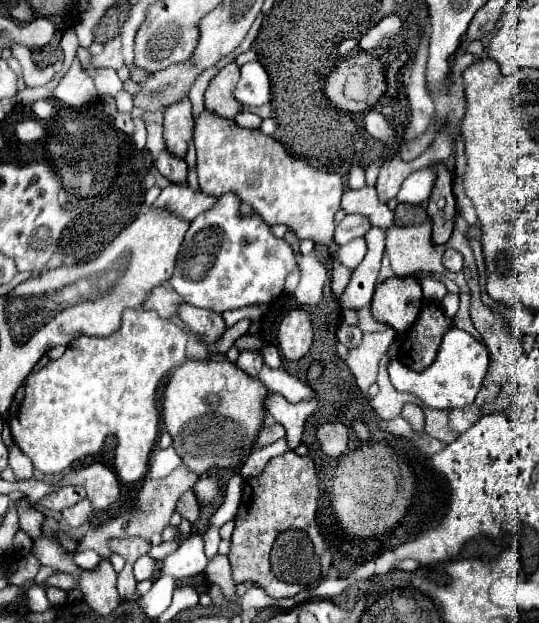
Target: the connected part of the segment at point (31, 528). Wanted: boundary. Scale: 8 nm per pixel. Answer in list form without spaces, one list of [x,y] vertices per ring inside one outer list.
[[[23,500],[19,502],[19,522],[21,522],[21,530],[25,530],[33,540],[41,536],[43,520],[45,520],[45,516],[39,510],[29,508]]]

